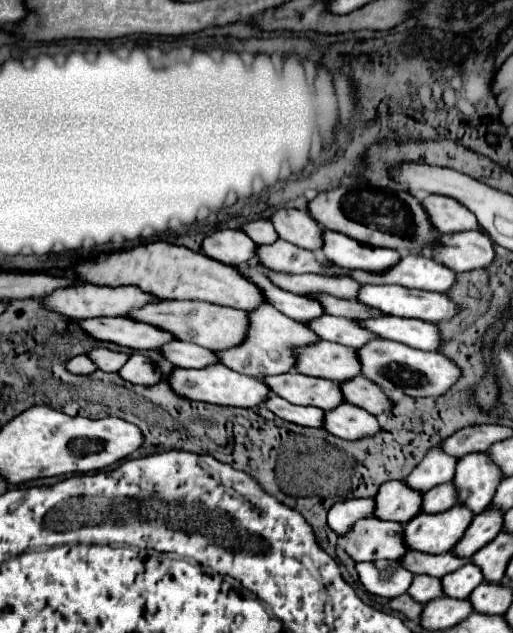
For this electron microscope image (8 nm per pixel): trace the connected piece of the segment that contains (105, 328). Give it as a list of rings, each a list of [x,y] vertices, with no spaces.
[[[96,317],[96,319],[84,319],[80,321],[80,325],[88,335],[92,335],[98,341],[112,341],[116,345],[130,349],[160,349],[162,345],[174,341],[172,335],[168,335],[166,331],[148,327],[148,323],[134,323],[134,319],[130,317]]]

